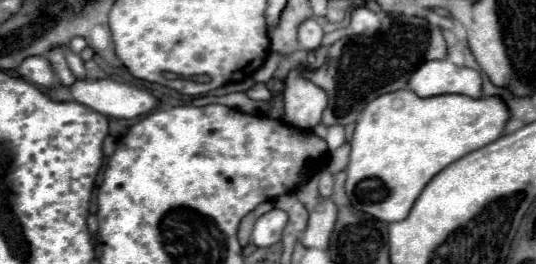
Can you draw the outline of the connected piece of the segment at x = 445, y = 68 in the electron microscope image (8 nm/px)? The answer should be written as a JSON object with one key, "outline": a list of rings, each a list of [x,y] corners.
{"outline":[[[431,60],[411,74],[407,88],[421,98],[439,94],[467,94],[471,98],[479,98],[481,74],[471,68],[455,66],[449,60]]]}

